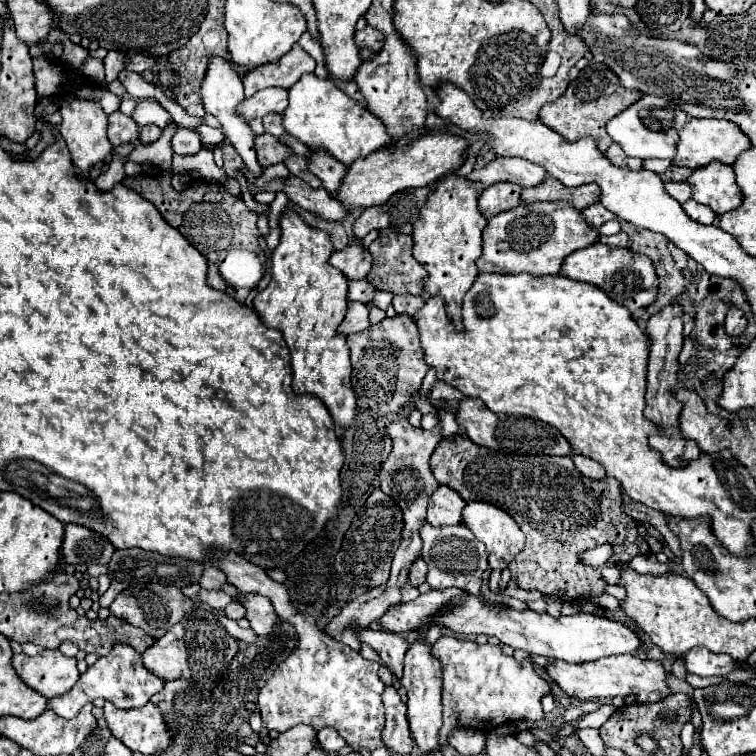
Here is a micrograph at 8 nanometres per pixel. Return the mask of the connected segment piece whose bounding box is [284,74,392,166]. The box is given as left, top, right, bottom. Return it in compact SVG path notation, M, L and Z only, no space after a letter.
M306 74L288 90L288 102L290 104L284 110L286 132L304 142L314 152L328 152L344 166L350 166L356 158L364 158L370 152L380 150L392 140L382 120L358 106L332 80L322 80L314 74Z

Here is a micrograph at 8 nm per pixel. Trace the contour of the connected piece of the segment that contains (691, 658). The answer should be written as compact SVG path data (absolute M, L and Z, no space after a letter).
M694 648L684 656L686 668L696 676L728 676L734 670L742 670L746 664L730 658L728 654L714 654L706 648Z

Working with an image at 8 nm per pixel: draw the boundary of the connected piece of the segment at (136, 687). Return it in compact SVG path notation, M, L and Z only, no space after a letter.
M116 644L108 656L98 658L96 664L88 666L88 670L80 676L80 680L70 692L50 700L50 708L62 718L76 718L80 708L96 698L110 700L116 708L140 708L152 698L152 694L160 692L162 688L164 688L164 682L146 670L146 666L142 664L140 652L136 652L128 644Z

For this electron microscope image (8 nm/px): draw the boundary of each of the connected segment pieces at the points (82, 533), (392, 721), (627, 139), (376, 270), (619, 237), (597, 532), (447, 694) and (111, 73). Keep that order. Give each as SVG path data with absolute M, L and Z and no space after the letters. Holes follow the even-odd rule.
M66 524L62 556L68 564L108 564L114 548L106 538L84 526Z
M394 686L384 690L384 706L386 706L386 728L382 730L382 738L386 748L396 754L410 754L414 748L414 740L410 738L410 728L406 720L406 704L402 704L400 694Z
M646 94L642 96L634 106L630 106L628 110L624 110L624 114L618 114L614 116L608 124L606 124L606 130L608 134L612 136L612 140L616 144L622 146L622 150L628 154L628 156L634 156L634 158L662 158L662 160L672 160L676 156L676 146L678 146L678 128L682 128L684 124L688 122L688 114L684 110L680 110L672 100L666 100L666 98L660 98L660 96L652 96L652 94ZM654 108L672 108L674 110L674 122L672 122L672 128L656 128L654 126Z
M386 228L386 230L380 232L380 238L370 244L368 250L374 256L374 262L372 262L372 270L368 274L368 280L378 290L388 290L392 294L422 294L424 292L422 280L426 278L426 270L412 256L412 236L398 234L394 230Z
M618 232L616 236L600 236L602 244L610 244L610 246L620 246L620 248L628 248L628 236L624 232Z
M458 434L450 440L442 440L432 458L430 458L432 472L436 480L444 486L456 490L464 502L488 502L496 508L508 512L520 530L526 536L524 550L508 564L512 572L512 580L526 590L538 590L544 596L552 596L560 602L578 602L582 598L598 598L604 594L606 580L602 578L602 570L588 566L582 562L582 554L592 550L600 544L612 542L613 555L608 562L630 562L640 554L650 554L650 546L644 536L638 532L638 522L624 514L622 510L622 488L616 478L602 478L592 480L580 474L572 462L572 458L564 456L512 456L504 452L496 452L490 448L476 446L470 438Z
M440 636L432 646L434 656L444 664L444 726L440 728L440 746L448 746L448 736L460 728L490 732L502 724L542 720L542 694L550 694L550 684L540 678L530 658L518 662L506 656L500 646L482 646L452 636Z
M120 50L108 51L103 60L105 67L105 81L107 81L107 84L115 80L123 70L125 57L126 53Z

